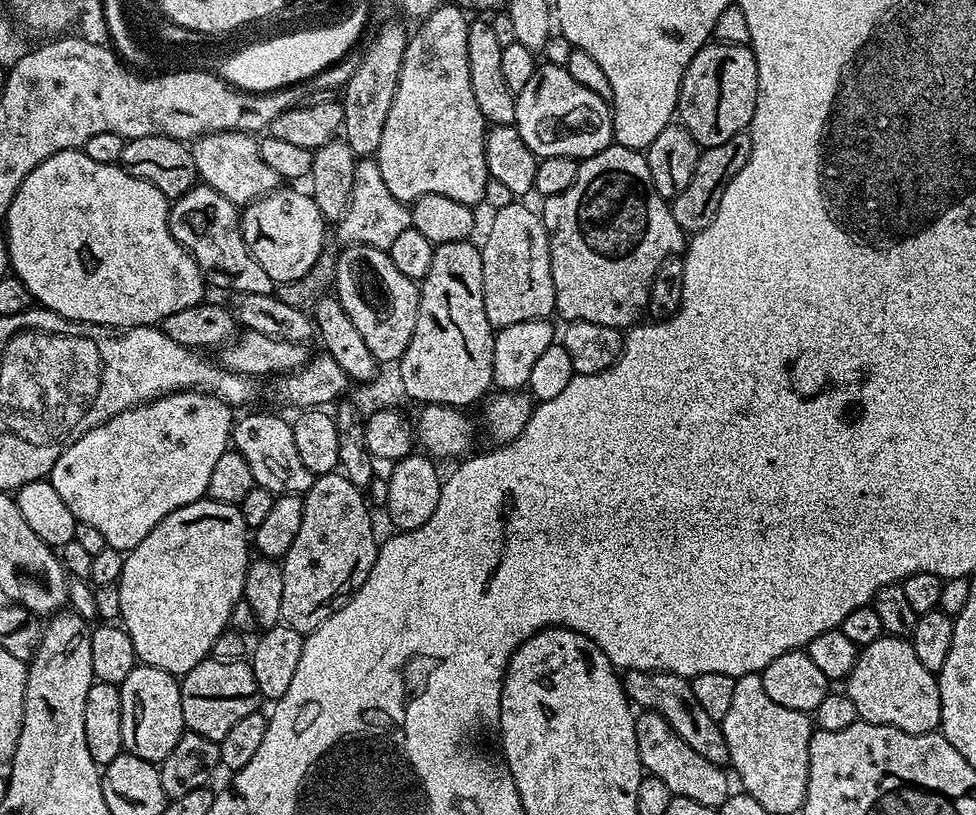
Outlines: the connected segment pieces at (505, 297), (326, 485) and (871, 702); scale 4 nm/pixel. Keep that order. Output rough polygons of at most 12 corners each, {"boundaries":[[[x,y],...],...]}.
{"boundaries":[[[495,209],[479,245],[493,329],[556,311],[544,221]],[[343,471],[313,479],[282,558],[281,621],[312,632],[366,582],[378,539]],[[911,639],[863,645],[846,691],[868,724],[940,727],[940,686]]]}

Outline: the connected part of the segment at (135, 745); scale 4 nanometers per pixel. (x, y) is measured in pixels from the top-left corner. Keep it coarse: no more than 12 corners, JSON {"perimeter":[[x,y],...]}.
{"perimeter":[[137,666],[119,684],[124,752],[159,762],[186,731],[180,680]]}

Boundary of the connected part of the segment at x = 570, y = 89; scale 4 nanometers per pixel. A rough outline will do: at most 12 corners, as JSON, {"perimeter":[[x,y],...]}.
{"perimeter":[[541,63],[516,93],[522,142],[537,157],[613,143],[609,101]]}

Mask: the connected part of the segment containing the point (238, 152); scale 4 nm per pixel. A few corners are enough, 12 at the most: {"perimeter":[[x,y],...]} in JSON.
{"perimeter":[[205,132],[197,177],[247,206],[281,187],[247,132]]}

